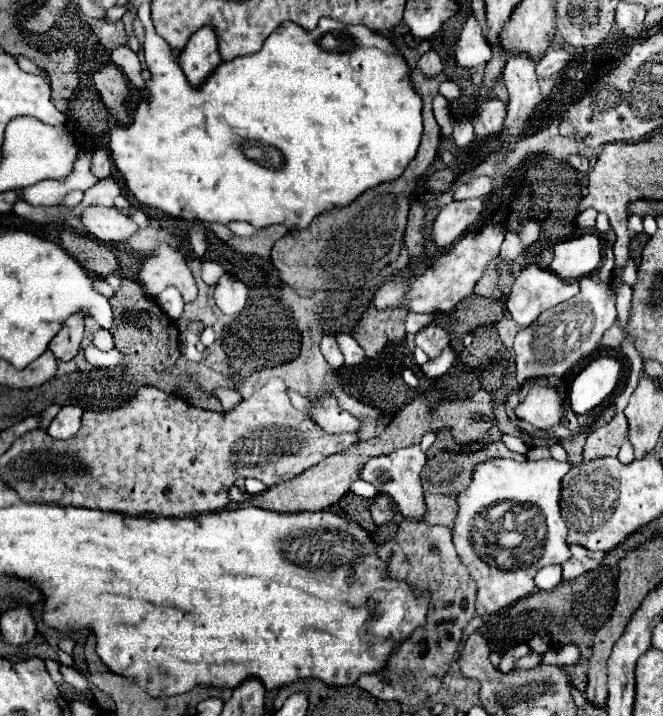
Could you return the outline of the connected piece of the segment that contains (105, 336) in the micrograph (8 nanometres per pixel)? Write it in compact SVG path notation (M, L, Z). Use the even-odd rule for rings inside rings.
M96 330L94 332L94 344L96 344L96 348L100 348L104 352L110 352L114 348L114 338L108 330Z

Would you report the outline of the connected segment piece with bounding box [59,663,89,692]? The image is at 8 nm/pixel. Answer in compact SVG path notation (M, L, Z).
M59 663L60 672L66 683L73 686L78 692L85 692L89 688L88 681L84 674L74 667L67 667Z

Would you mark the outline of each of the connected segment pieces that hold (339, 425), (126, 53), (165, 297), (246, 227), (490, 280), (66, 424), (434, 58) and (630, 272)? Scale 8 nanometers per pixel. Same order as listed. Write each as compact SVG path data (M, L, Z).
M324 396L318 400L312 400L314 412L310 418L322 426L322 430L336 434L336 432L358 432L360 426L366 422L364 418L356 418L350 412L344 412L334 396Z
M118 46L116 50L112 50L110 56L112 56L112 62L128 76L128 80L134 86L138 86L138 88L144 86L144 80L140 76L142 66L140 66L140 60L138 60L138 54L136 52L132 52L128 46Z
M168 286L160 296L158 296L158 306L162 308L162 312L172 318L172 320L178 320L180 314L182 314L182 308L184 308L184 300L180 296L180 292L176 292L176 288Z
M230 222L228 228L230 228L236 236L254 236L256 232L260 232L260 228L252 226L250 222Z
M496 258L496 260L488 266L488 270L486 270L484 278L476 284L474 294L490 296L490 298L500 298L500 296L502 296L502 292L496 288L496 264L498 264L498 262L500 262L500 258Z
M72 404L64 406L48 426L48 434L56 440L68 440L76 436L76 432L82 426L82 412L84 410L80 406L72 406Z
M432 50L426 52L426 54L418 60L418 68L424 72L424 76L430 76L430 80L432 80L432 78L438 78L438 76L442 74L442 70L444 70L440 56L438 56L436 52L432 52Z
M628 258L622 266L616 268L616 274L628 284L628 286L634 286L636 282L636 262L632 258Z

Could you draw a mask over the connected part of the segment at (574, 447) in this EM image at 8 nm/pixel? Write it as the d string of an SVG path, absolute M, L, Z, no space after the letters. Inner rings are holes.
M570 438L570 440L560 440L560 444L568 450L568 462L570 464L580 464L582 462L582 446L584 446L584 440Z

